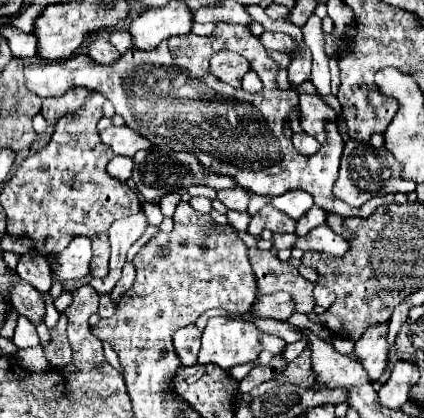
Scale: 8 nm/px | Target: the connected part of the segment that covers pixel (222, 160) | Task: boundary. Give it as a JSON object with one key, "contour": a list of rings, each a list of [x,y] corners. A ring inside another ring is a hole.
{"contour":[[[219,23],[209,37],[197,37],[193,33],[171,37],[153,51],[131,49],[117,63],[107,67],[93,63],[85,53],[71,55],[69,59],[63,59],[59,63],[31,63],[25,65],[25,85],[29,91],[41,97],[59,97],[75,85],[95,89],[111,99],[117,115],[121,115],[133,131],[147,137],[153,145],[157,139],[157,145],[167,145],[173,151],[191,151],[205,169],[217,175],[229,175],[237,181],[239,187],[257,195],[283,195],[287,191],[301,189],[309,193],[315,205],[325,213],[337,213],[343,217],[369,217],[379,205],[401,205],[407,202],[407,194],[394,193],[374,197],[367,205],[355,209],[333,195],[332,188],[338,178],[345,145],[338,131],[337,121],[327,121],[325,125],[325,147],[309,157],[299,155],[291,145],[291,139],[283,133],[283,127],[289,121],[289,111],[297,109],[297,93],[293,89],[283,91],[275,85],[277,67],[279,65],[271,59],[259,37],[251,35],[249,27]],[[219,51],[235,51],[249,63],[257,65],[257,75],[263,81],[263,89],[251,95],[221,83],[215,75],[207,75],[211,55]],[[171,67],[179,67],[189,75],[153,75],[155,69]],[[161,91],[171,99],[169,107],[163,109],[159,107]],[[221,113],[225,113],[223,119]]]}

